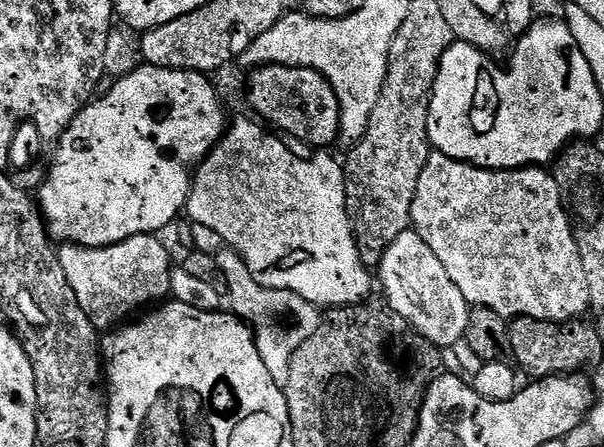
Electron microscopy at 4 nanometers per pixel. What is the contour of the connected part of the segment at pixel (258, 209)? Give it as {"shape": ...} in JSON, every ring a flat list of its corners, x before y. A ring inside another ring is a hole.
{"shape":[[238,118,235,122,233,119,222,139,193,171,185,217,190,217,193,224,220,232,225,245,240,255,256,284,264,288,292,292,319,308,351,306,354,302,363,301,369,295,366,293,370,290,371,271,362,262,358,239,354,236,350,213,346,210,343,163,334,158,309,162,293,154,281,142,283,139,261,121,250,118]]}

